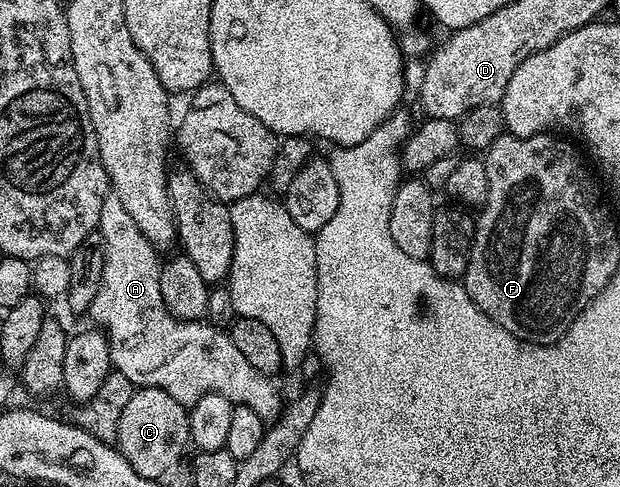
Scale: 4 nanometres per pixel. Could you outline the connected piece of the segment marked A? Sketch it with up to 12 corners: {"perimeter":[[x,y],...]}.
{"perimeter":[[114,192],[87,316],[114,371],[186,408],[215,393],[265,420],[283,398],[226,331],[178,320],[158,251]]}

